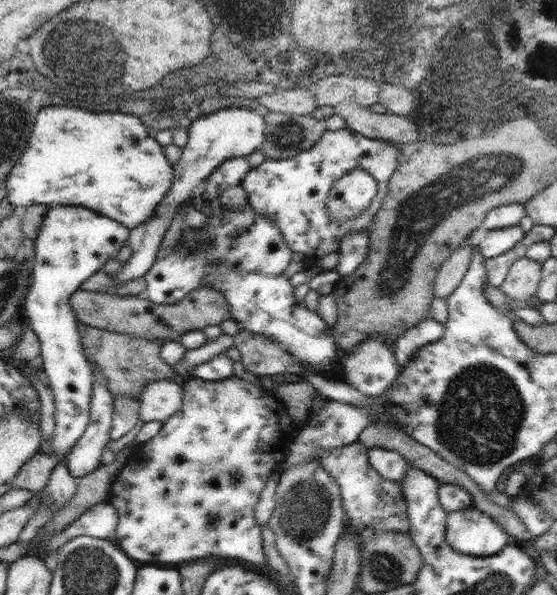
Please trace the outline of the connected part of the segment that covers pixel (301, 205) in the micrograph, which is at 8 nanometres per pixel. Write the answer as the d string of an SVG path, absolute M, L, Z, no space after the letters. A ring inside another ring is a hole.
M351 129L325 131L311 149L295 155L293 159L265 159L261 165L257 165L245 175L241 187L247 195L247 207L257 217L271 219L273 225L279 227L287 247L291 251L299 251L305 257L305 265L313 265L325 253L337 251L339 241L349 231L371 227L371 221L375 219L375 213L387 193L389 177L397 169L399 151L401 149L393 143L367 139ZM355 167L365 169L373 179L377 179L377 193L371 199L369 207L357 213L353 219L331 219L327 211L327 195L333 183Z

